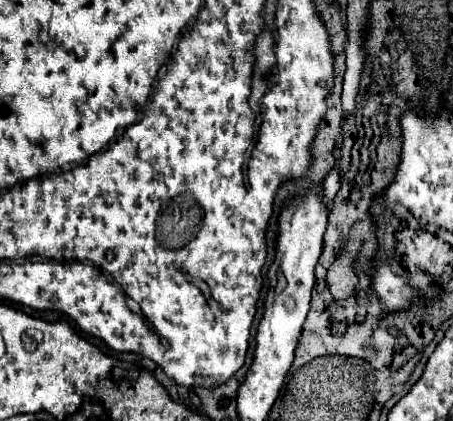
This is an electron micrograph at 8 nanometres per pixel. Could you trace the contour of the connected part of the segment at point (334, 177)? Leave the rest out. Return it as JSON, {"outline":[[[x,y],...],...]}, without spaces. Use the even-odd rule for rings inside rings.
{"outline":[[[333,169],[329,173],[329,177],[325,179],[325,199],[327,199],[327,207],[329,209],[331,209],[331,203],[333,203],[333,197],[335,197],[337,189],[339,189],[339,171]]]}

